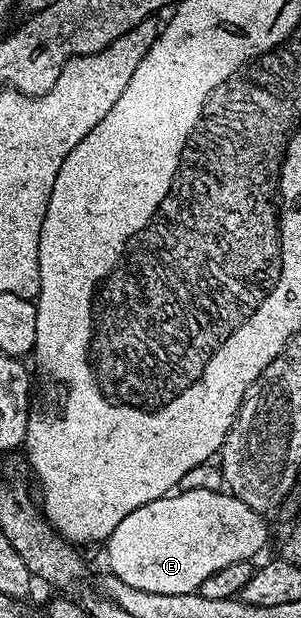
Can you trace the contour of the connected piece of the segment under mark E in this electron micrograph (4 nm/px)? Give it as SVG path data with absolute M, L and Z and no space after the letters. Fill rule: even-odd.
M178 490L177 492L171 492L164 498L157 498L140 508L136 508L136 512L124 516L124 520L120 520L120 524L116 524L116 532L112 532L112 536L106 539L104 543L106 558L110 561L109 573L116 575L120 580L124 580L126 584L132 584L132 588L141 588L144 592L193 594L198 591L200 584L204 584L204 580L208 580L208 576L212 576L212 572L220 572L220 568L225 568L227 564L249 562L257 559L257 554L266 546L266 522L262 518L265 517L259 511L248 508L248 504L244 504L229 492L223 492L222 490Z

